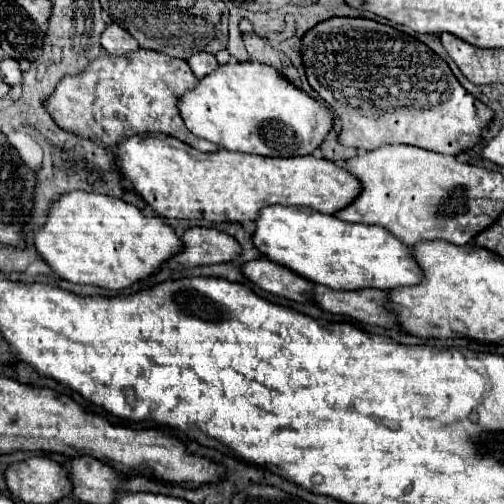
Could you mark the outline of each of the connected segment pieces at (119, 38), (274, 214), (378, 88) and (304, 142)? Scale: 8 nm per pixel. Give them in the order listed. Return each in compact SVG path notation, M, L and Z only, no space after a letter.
M110 24L106 28L106 32L102 34L102 46L108 54L114 54L114 56L130 54L130 52L140 48L138 42L124 28L120 28L118 24Z
M266 206L256 220L254 244L268 260L334 290L392 290L422 282L422 270L412 250L386 228L350 224L306 206Z
M330 18L330 20L324 20L304 36L304 40L302 40L302 60L304 60L304 66L306 66L306 76L308 76L310 86L322 96L322 100L332 108L332 112L342 122L338 142L344 144L344 146L374 150L378 146L388 146L388 144L410 144L410 146L418 146L418 148L424 148L424 150L458 156L462 152L472 150L480 142L482 130L494 118L494 110L490 110L478 98L474 98L470 92L466 92L466 88L456 80L456 76L452 74L448 64L436 52L432 52L424 42L416 40L414 36L410 36L410 34L406 34L406 32L394 28L394 26L386 26L386 24L380 24L380 22L374 22L374 20L364 20L364 18Z
M228 62L218 66L212 74L204 76L200 84L180 98L180 114L184 118L186 128L204 140L210 140L226 150L260 154L260 156L306 156L312 154L328 132L334 126L332 112L306 92L298 90L290 84L276 68L260 64L260 62Z

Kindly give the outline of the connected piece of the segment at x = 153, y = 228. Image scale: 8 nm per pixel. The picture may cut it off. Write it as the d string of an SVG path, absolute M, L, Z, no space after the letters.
M70 192L58 198L50 208L48 222L34 234L34 242L60 278L106 290L124 290L146 280L182 248L182 240L162 218L144 216L142 210L120 198L88 192Z

